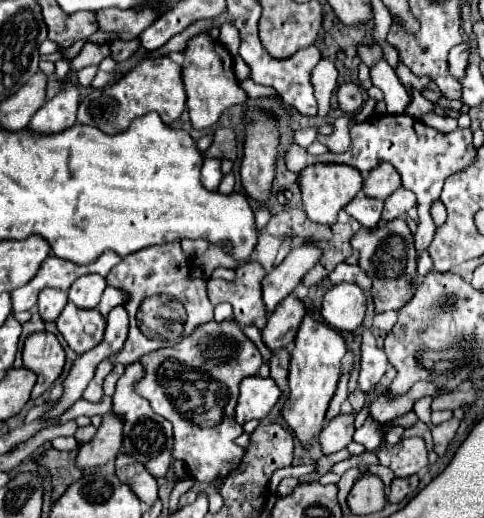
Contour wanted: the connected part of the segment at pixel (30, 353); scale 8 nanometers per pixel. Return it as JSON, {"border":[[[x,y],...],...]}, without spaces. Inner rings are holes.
{"border":[[[35,332],[23,342],[23,366],[37,374],[37,384],[31,398],[39,398],[51,388],[51,384],[61,376],[65,364],[65,350],[55,334]]]}

